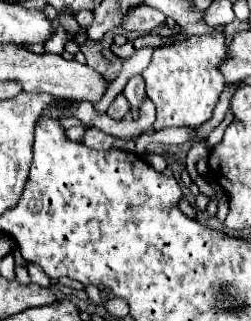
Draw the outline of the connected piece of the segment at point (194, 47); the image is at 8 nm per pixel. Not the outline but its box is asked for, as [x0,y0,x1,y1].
[142,37,226,129]

